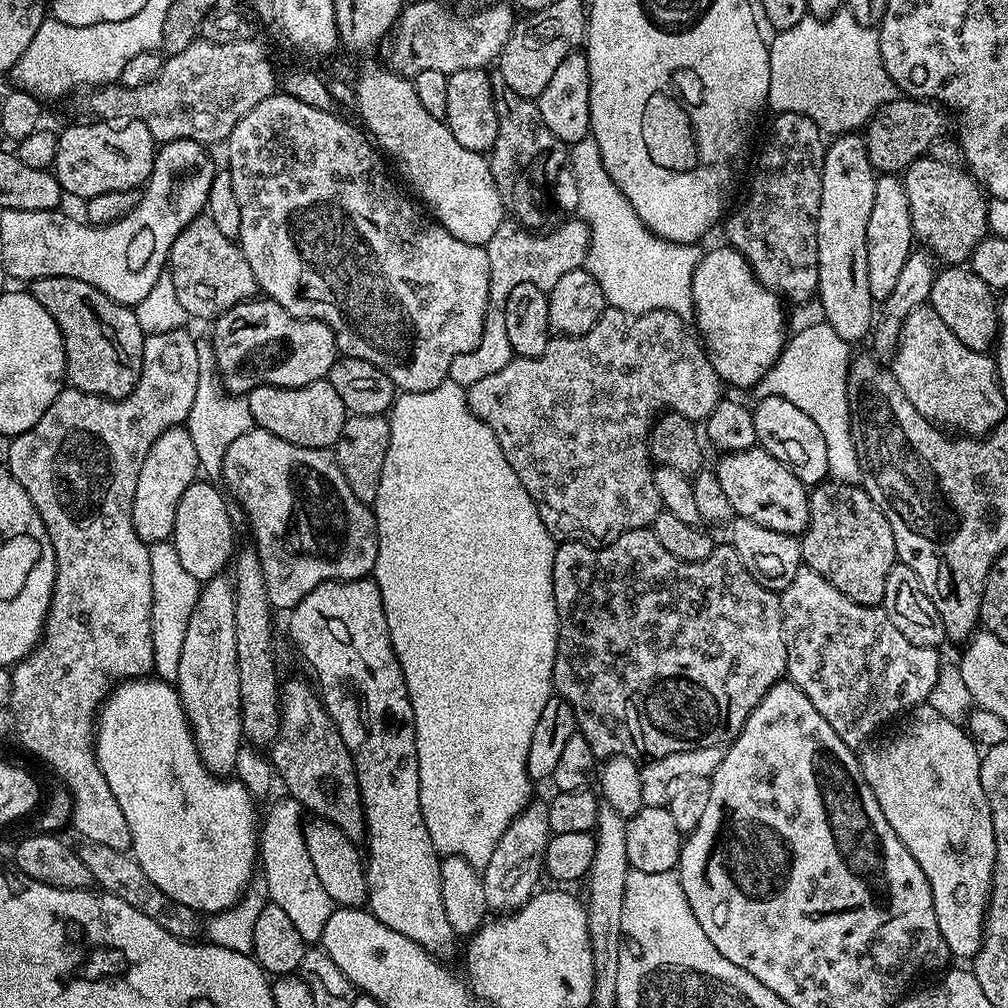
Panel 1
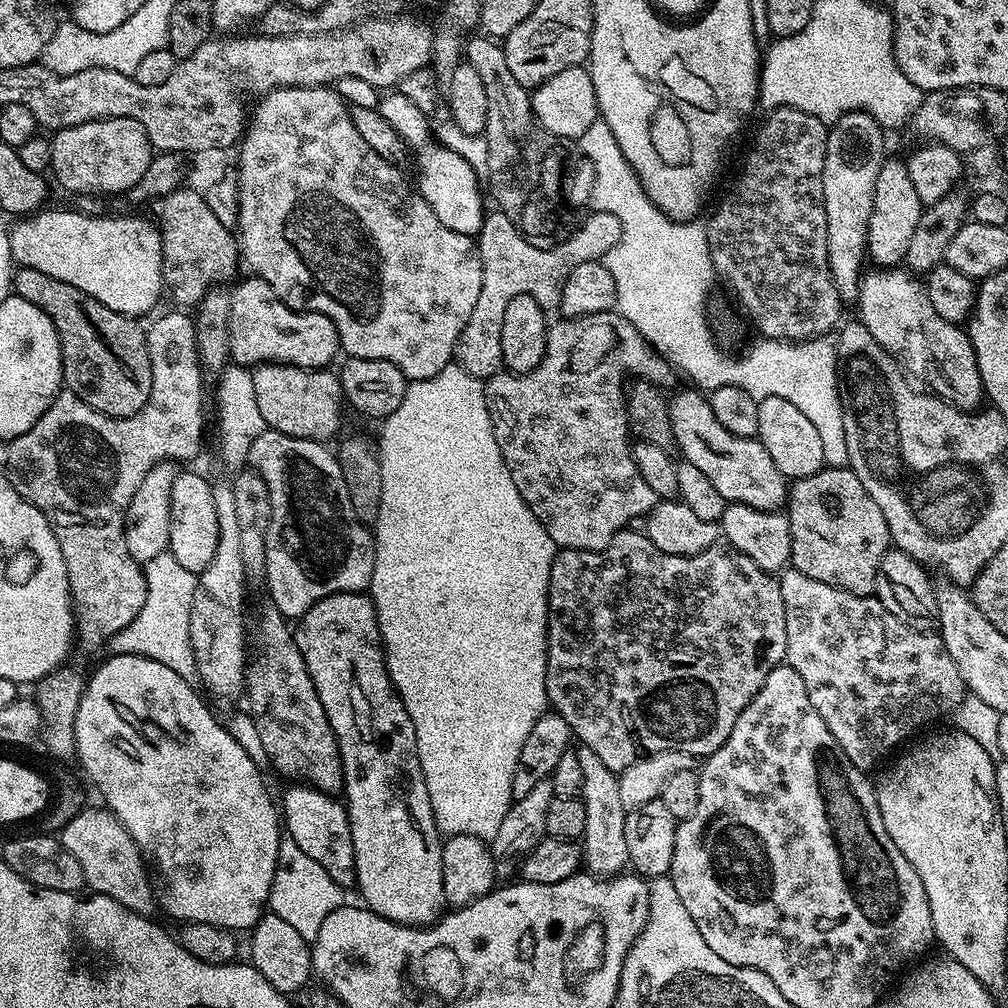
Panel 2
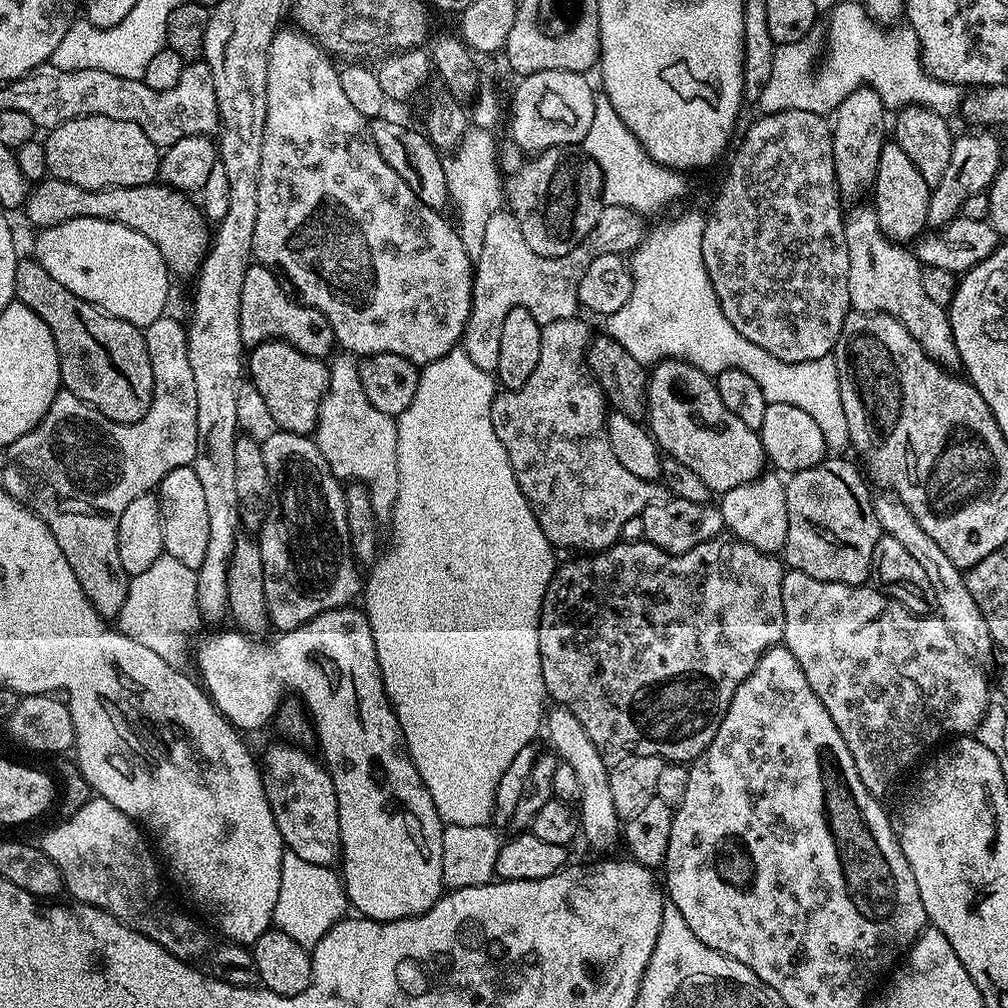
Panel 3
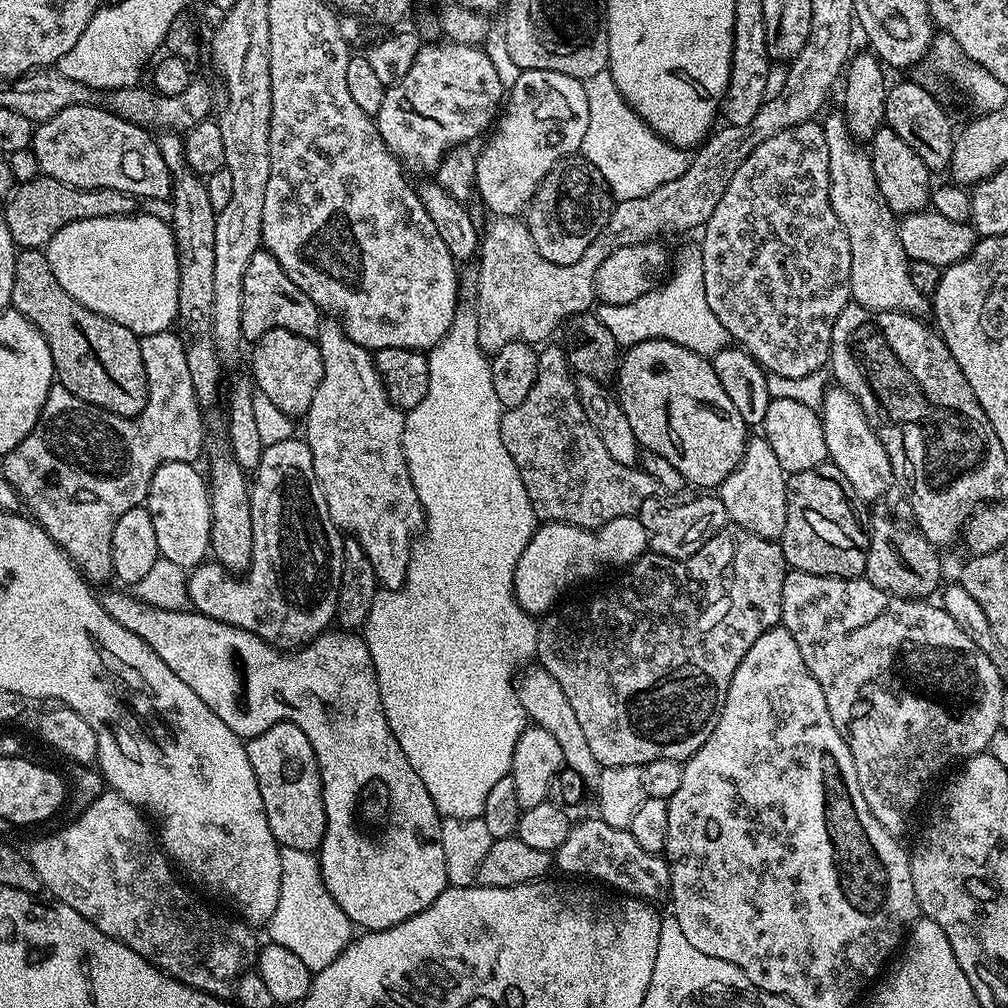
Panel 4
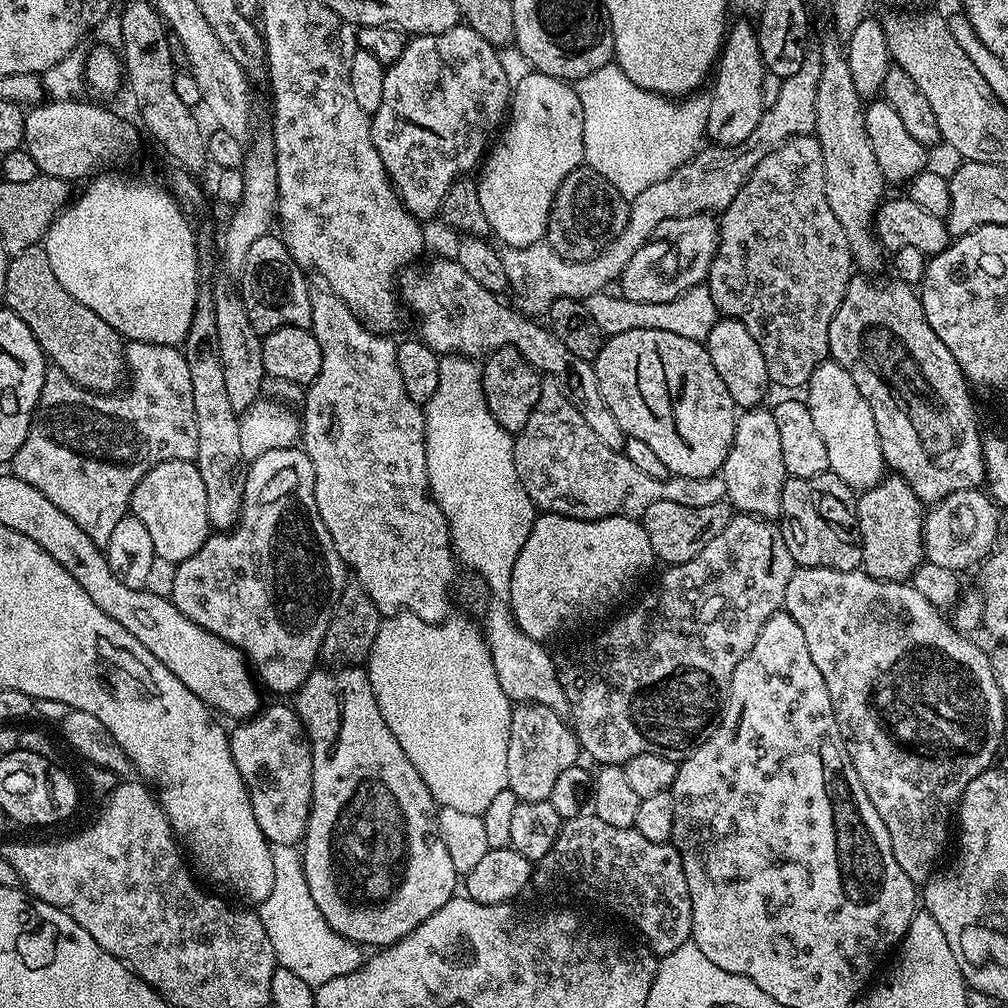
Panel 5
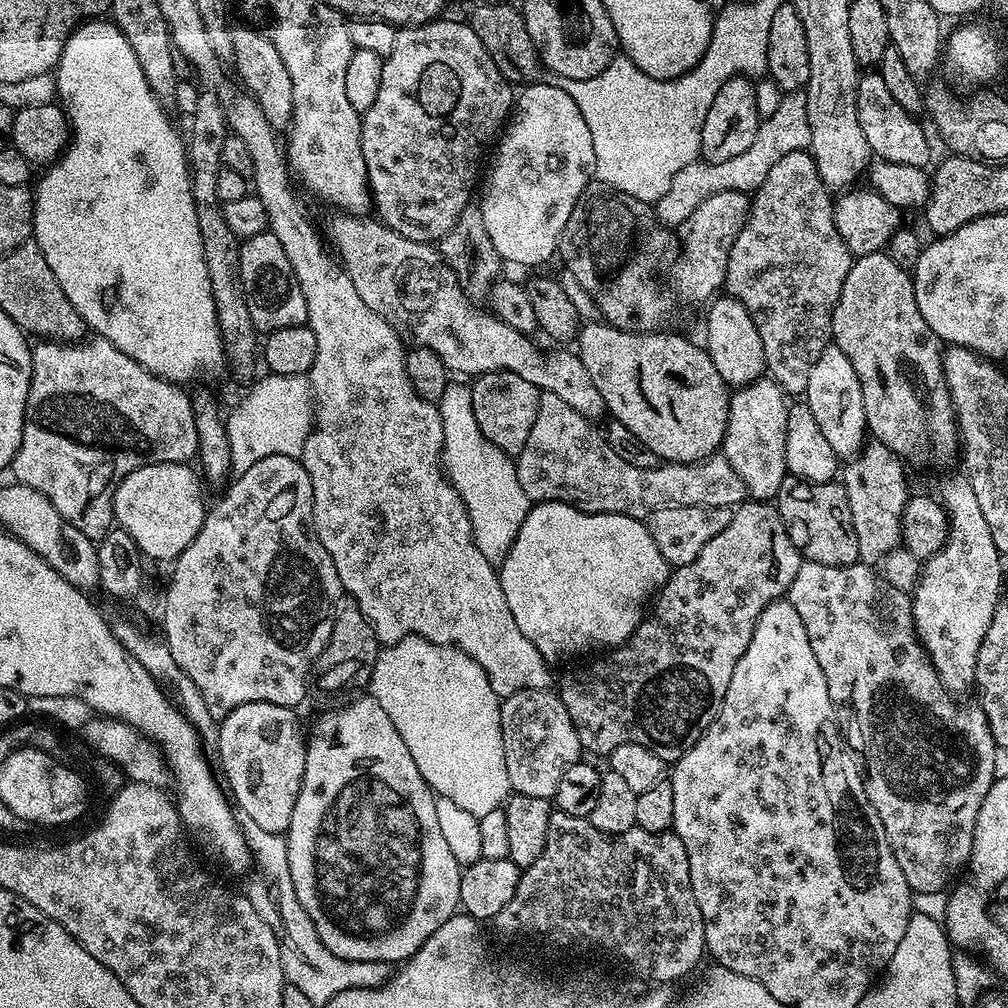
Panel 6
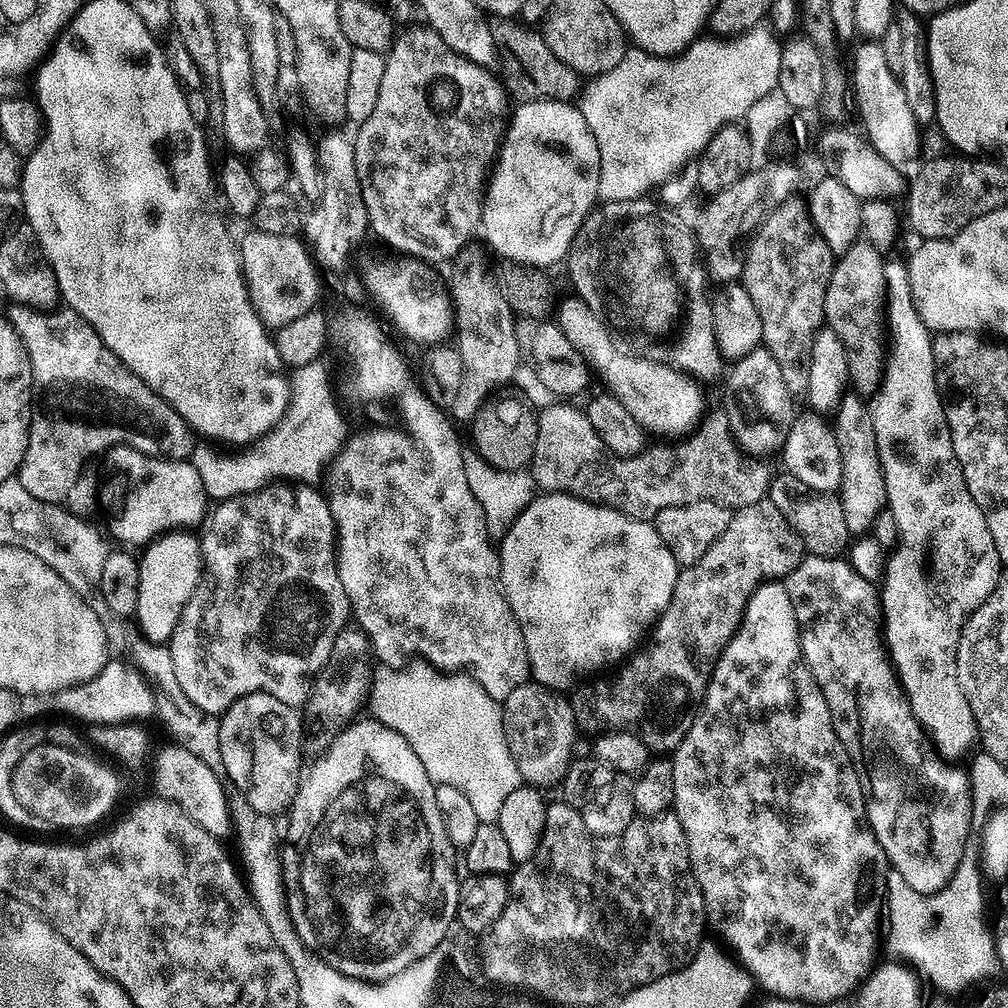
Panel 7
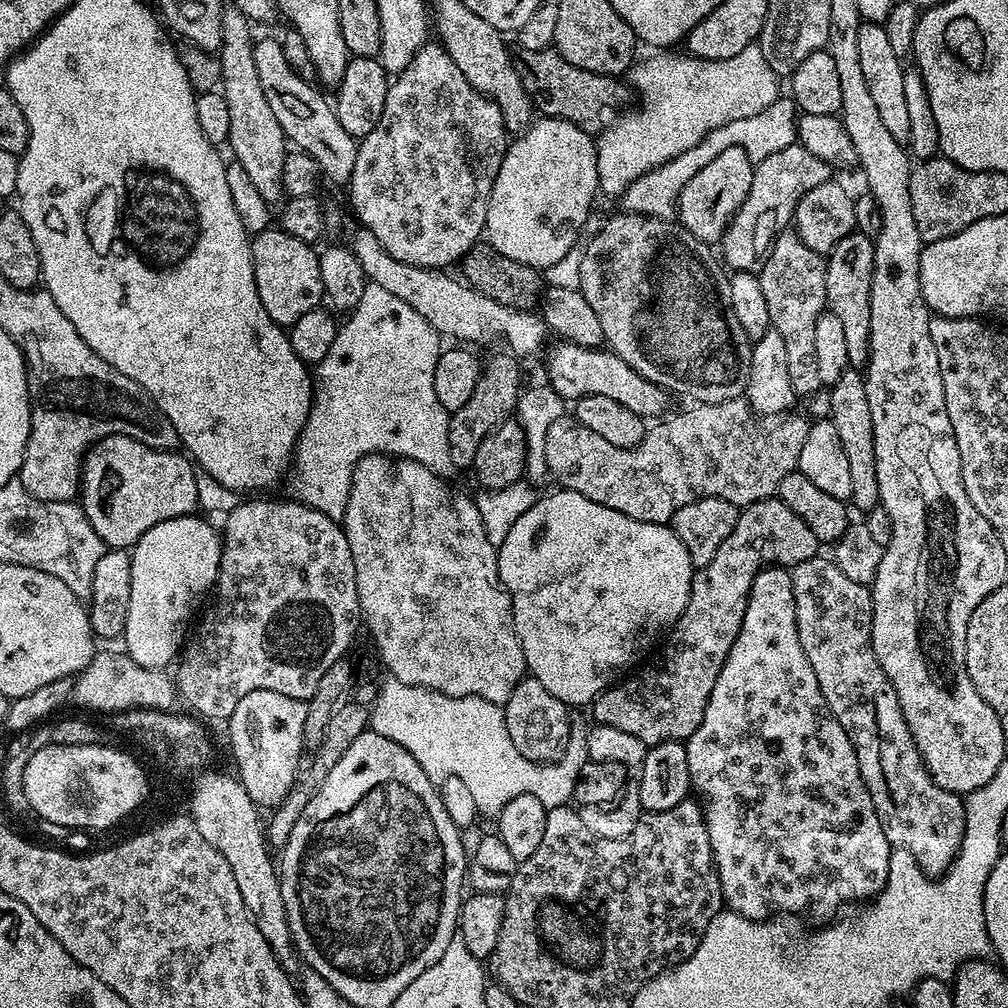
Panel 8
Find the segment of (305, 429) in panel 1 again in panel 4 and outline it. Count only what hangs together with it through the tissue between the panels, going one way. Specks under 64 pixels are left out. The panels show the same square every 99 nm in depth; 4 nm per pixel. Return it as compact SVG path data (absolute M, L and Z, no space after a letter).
M275 328L262 334L262 338L254 341L251 348L250 375L258 391L270 398L288 417L307 417L310 402L314 402L314 390L318 390L318 382L322 382L324 373L319 343L302 338L290 330Z

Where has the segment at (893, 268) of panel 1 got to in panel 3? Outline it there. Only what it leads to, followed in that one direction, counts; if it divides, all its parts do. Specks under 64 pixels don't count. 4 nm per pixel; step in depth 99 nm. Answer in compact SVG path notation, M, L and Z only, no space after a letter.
M895 142L884 143L882 154L878 154L876 183L872 185L870 192L871 196L873 195L870 196L870 200L878 214L878 226L882 234L895 240L897 244L904 246L915 241L928 228L932 188L926 182L926 178L918 174L918 166L910 162L902 146L898 146Z

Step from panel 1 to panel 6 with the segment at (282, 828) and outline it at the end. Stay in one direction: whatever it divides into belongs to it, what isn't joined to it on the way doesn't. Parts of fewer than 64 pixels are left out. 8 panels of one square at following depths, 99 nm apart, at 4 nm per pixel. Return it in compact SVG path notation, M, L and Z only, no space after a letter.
M244 820L242 827L254 868L257 868L256 877L249 882L246 895L254 910L262 914L262 922L266 922L266 926L270 926L270 930L274 930L278 938L285 981L298 986L298 990L302 990L302 994L306 994L306 998L310 998L310 1002L318 1006L326 1006L333 996L345 992L347 988L379 988L388 983L389 965L338 958L330 954L326 946L322 946L318 930L314 930L310 914L302 910L302 902L298 902L294 882L290 882L287 839L281 834L270 834L270 830L262 830L249 820Z

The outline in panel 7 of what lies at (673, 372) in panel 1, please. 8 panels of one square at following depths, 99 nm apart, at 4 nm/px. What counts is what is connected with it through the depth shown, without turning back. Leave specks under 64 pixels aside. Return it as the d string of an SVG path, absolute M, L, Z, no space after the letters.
M572 402L552 403L556 404L539 409L536 417L538 438L530 465L533 485L545 493L564 492L649 522L655 521L658 510L666 510L666 506L718 502L735 510L767 497L767 463L747 455L737 444L722 410L709 411L696 431L677 442L649 446L641 456L619 456L598 438L587 411L579 412Z

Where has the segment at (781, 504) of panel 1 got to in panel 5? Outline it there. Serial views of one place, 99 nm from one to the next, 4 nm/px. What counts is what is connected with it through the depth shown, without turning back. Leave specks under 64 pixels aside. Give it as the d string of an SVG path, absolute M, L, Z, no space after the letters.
M626 330L605 339L594 367L602 402L606 402L610 414L614 414L618 426L622 426L625 437L633 436L646 442L671 475L710 478L723 469L734 442L738 409L701 341L670 334L670 330Z

